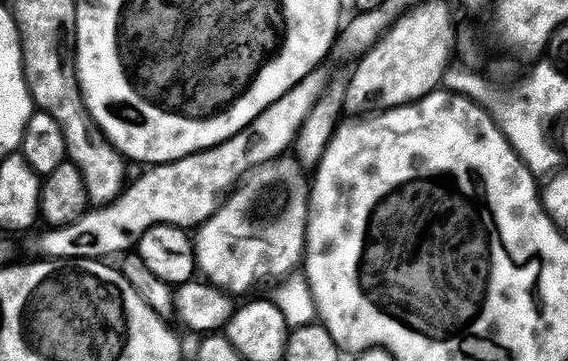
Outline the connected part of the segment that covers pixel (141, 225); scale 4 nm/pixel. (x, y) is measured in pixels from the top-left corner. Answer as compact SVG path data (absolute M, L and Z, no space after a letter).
M236 133L225 142L216 143L210 150L190 152L187 157L178 158L175 162L154 165L146 169L149 171L134 186L132 183L114 202L98 205L66 226L46 229L45 235L34 233L29 236L34 238L27 239L25 246L33 256L45 260L109 260L112 254L121 256L132 251L138 238L142 238L152 226L196 228L217 210L222 195L236 185L235 172L241 168L239 164L245 162L241 160L241 156L245 156L243 146L245 138Z

